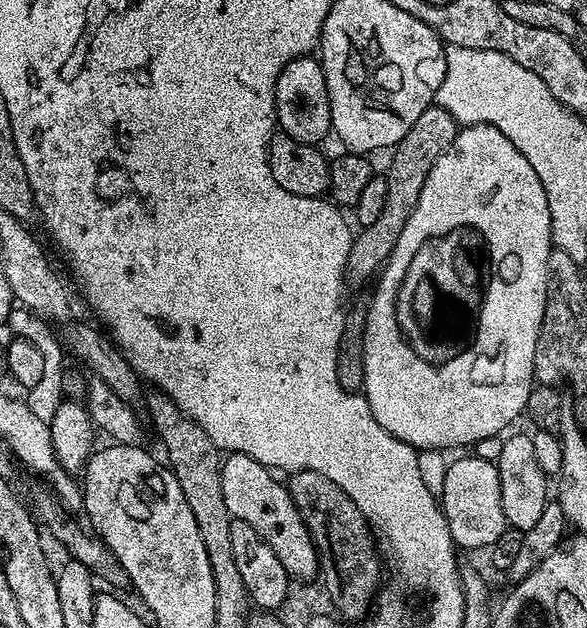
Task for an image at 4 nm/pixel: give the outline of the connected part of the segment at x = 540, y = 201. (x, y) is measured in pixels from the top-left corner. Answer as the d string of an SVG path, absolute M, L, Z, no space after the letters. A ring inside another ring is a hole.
M467 125L459 128L456 139L436 159L420 199L404 223L404 231L396 239L394 250L390 252L380 272L377 274L378 286L374 289L374 298L368 301L366 325L362 328L362 348L364 355L362 389L376 423L384 427L396 439L408 443L416 450L425 449L458 449L461 445L472 447L480 439L497 437L505 425L510 425L526 412L528 395L536 384L534 360L536 359L536 339L544 319L546 306L546 271L548 255L552 248L550 240L550 212L548 195L544 195L544 183L540 183L532 163L516 151L512 139L491 125Z

